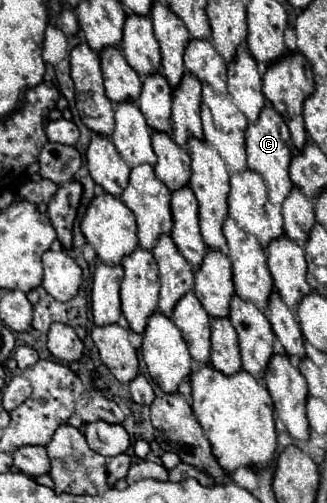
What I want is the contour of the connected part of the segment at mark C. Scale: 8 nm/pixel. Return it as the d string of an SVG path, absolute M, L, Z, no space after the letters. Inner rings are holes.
M266 105L262 109L262 113L258 115L256 123L248 125L246 153L248 153L248 169L262 175L262 179L266 181L266 187L268 187L268 199L274 205L280 205L292 189L292 181L288 177L288 165L290 165L294 147L292 147L292 137L290 137L288 125L284 123L284 117L272 105Z

